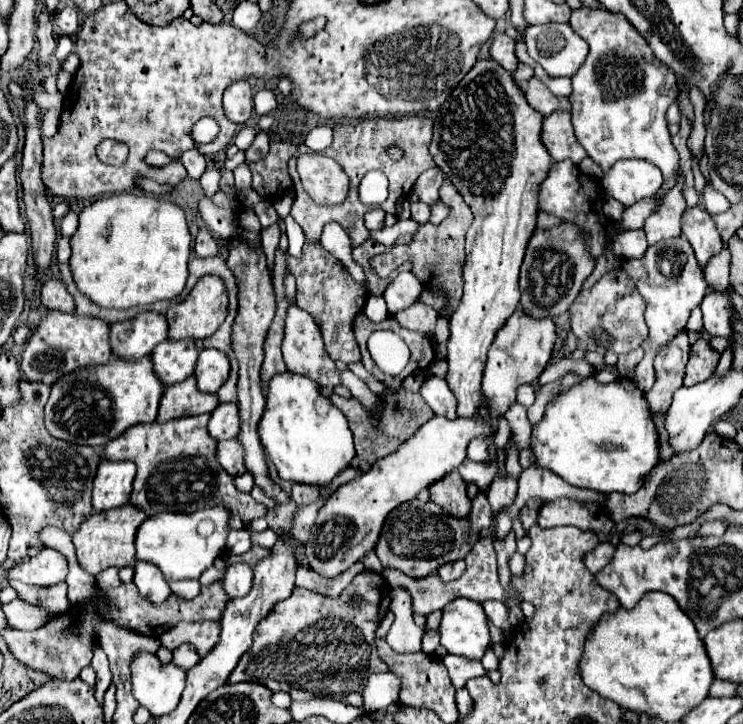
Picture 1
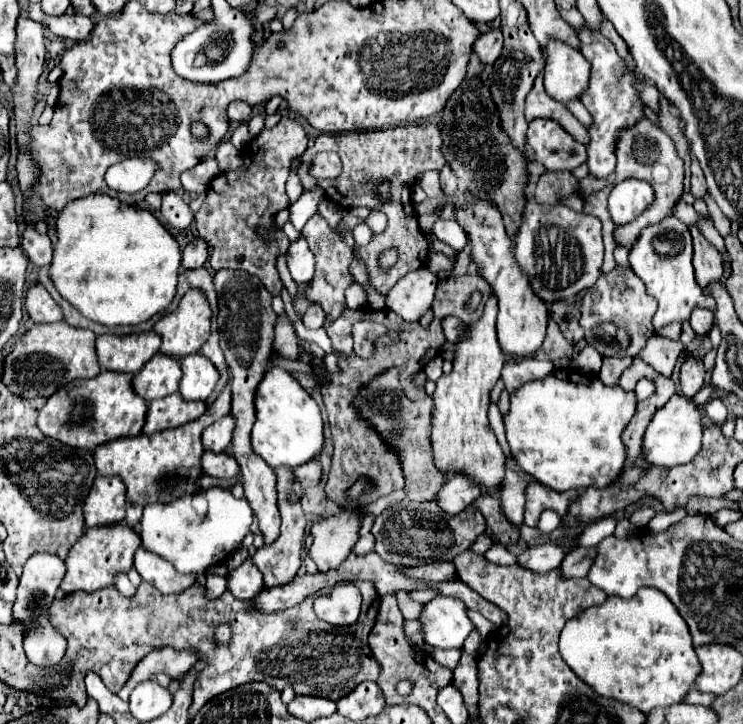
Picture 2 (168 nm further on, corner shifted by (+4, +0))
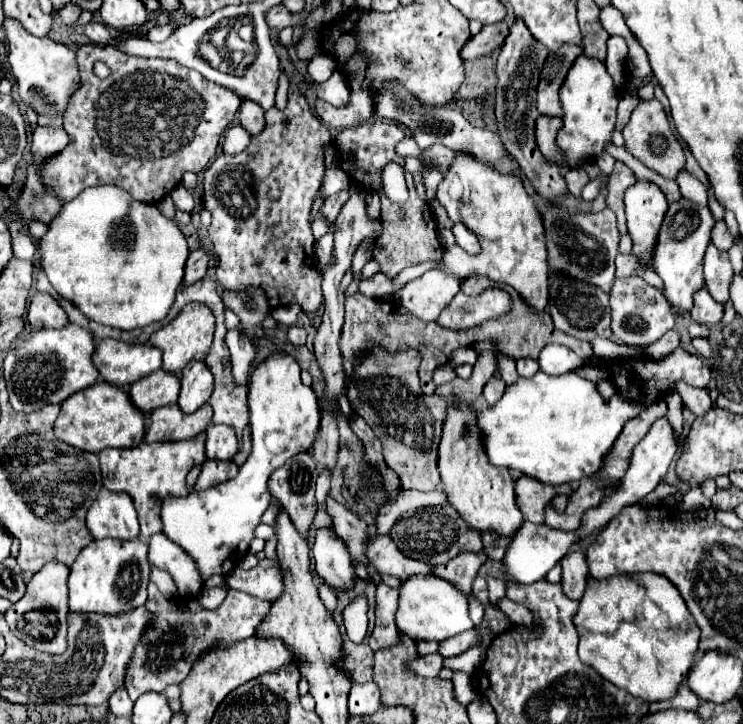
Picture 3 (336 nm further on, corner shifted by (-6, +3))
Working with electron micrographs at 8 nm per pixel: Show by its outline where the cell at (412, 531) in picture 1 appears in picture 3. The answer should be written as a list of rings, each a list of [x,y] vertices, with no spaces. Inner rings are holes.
[[[444,504],[444,506],[432,506],[432,508],[420,508],[416,512],[406,512],[392,526],[390,536],[396,542],[396,546],[408,558],[422,560],[422,562],[428,562],[428,564],[448,562],[450,558],[458,556],[460,552],[480,552],[482,550],[480,532],[468,528],[466,522],[448,504]]]

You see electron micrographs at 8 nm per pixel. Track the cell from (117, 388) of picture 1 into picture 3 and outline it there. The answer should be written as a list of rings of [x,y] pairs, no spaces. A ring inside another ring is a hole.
[[[98,380],[92,388],[72,394],[60,404],[60,414],[54,424],[54,436],[78,450],[98,454],[104,448],[132,448],[144,440],[146,414],[136,410],[130,402],[126,390],[108,386],[108,382]]]

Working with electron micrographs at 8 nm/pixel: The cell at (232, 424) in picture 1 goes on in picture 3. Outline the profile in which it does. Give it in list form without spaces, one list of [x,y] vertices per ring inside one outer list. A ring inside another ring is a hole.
[[[210,424],[206,430],[206,460],[232,460],[238,452],[236,432],[224,424]]]

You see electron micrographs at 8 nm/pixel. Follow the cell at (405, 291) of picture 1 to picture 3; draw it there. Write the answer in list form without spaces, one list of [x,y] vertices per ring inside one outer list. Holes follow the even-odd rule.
[[[428,270],[424,276],[404,284],[404,288],[398,292],[398,300],[416,318],[432,322],[458,294],[460,282],[460,276],[446,276],[446,272]]]

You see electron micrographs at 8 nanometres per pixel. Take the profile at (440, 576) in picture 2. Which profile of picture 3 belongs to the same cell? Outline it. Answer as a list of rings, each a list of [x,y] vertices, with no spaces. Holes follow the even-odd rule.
[[[370,534],[370,536],[372,540],[368,540],[368,552],[364,554],[368,556],[368,562],[378,572],[392,574],[400,580],[406,580],[412,574],[432,574],[432,568],[426,562],[418,562],[418,560],[404,556],[396,548],[390,536],[376,536],[376,534]]]

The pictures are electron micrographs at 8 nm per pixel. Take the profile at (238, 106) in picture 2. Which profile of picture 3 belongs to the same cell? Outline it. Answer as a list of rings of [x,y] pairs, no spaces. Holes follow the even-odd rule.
[[[244,100],[240,106],[240,124],[252,136],[260,134],[264,130],[264,110],[256,102]]]

